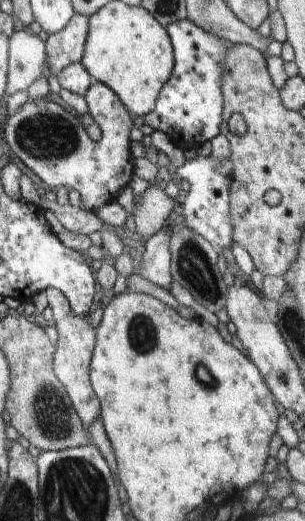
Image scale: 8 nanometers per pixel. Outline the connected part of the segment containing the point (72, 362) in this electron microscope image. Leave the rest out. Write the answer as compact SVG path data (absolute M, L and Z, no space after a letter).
M46 289L46 296L53 319L56 322L58 340L55 344L53 369L58 380L64 385L74 410L78 413L86 428L100 414L100 401L94 392L89 377L91 356L95 347L95 328L88 323L87 318L76 316L68 304L68 299L58 289Z

